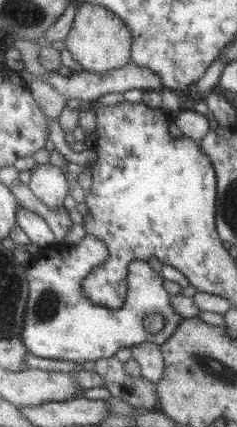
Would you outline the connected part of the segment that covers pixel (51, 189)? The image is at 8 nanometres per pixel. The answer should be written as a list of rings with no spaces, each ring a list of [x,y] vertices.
[[[47,163],[33,171],[29,184],[37,197],[40,197],[51,210],[61,210],[64,199],[69,194],[69,185],[61,168]]]

